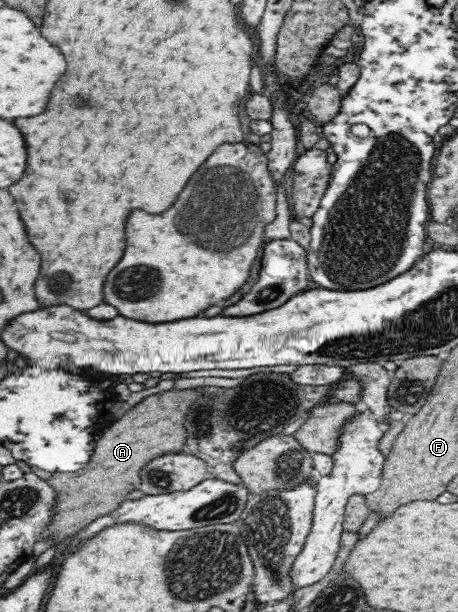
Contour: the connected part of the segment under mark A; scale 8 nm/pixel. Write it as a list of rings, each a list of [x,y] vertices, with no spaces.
[[[195,389],[168,390],[147,397],[121,418],[109,421],[93,447],[89,463],[83,469],[51,473],[45,482],[55,490],[55,503],[51,509],[51,521],[40,539],[53,540],[54,544],[50,547],[55,549],[59,549],[63,543],[68,544],[92,521],[115,511],[126,500],[129,491],[140,489],[139,471],[149,459],[169,451],[175,453],[184,450],[186,433],[183,419],[197,393],[199,391]]]

